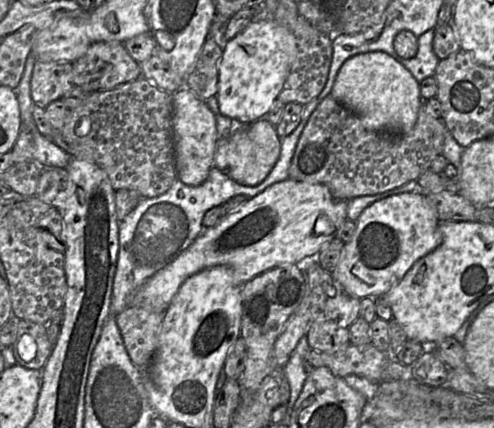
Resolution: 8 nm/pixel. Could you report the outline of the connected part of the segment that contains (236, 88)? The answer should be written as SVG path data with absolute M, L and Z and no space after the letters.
M273 18L252 21L235 37L225 41L216 94L220 112L236 125L249 125L265 118L283 89L297 51L294 34Z

